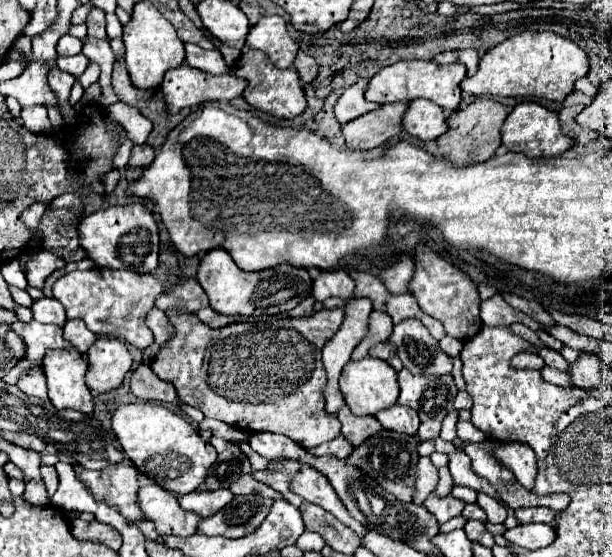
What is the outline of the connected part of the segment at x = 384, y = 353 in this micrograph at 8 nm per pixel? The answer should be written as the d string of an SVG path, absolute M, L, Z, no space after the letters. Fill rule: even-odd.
M382 342L382 344L372 346L368 356L372 356L372 358L380 358L380 360L388 362L396 372L400 372L400 370L402 370L402 362L400 362L400 358L396 356L396 348L392 348L392 344L390 344L390 342Z

